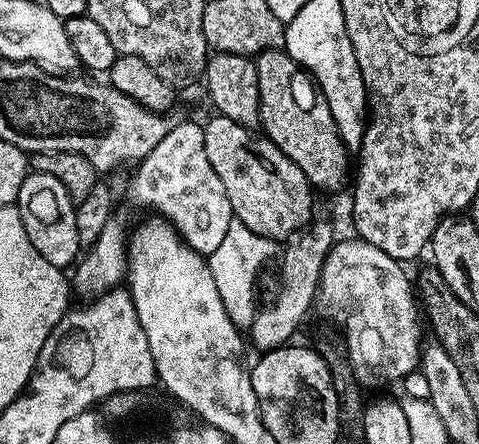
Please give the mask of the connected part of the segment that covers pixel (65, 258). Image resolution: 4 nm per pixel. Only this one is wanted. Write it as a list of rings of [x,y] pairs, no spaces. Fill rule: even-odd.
[[[31,171],[20,186],[16,207],[32,246],[36,246],[36,250],[40,250],[40,254],[44,254],[44,258],[48,258],[52,266],[66,270],[69,269],[70,263],[73,265],[79,259],[80,245],[74,213],[76,204],[71,200],[60,178],[52,178],[52,174]]]

